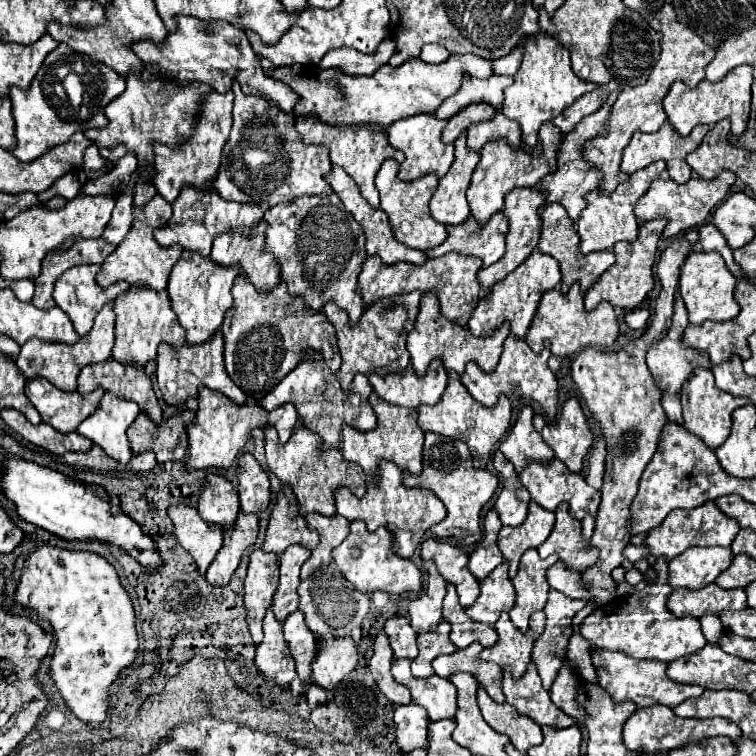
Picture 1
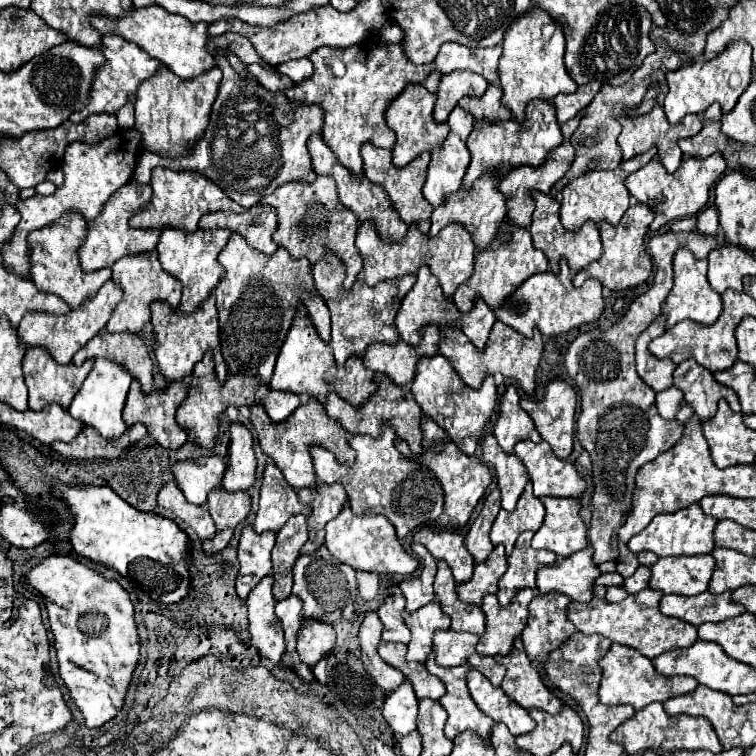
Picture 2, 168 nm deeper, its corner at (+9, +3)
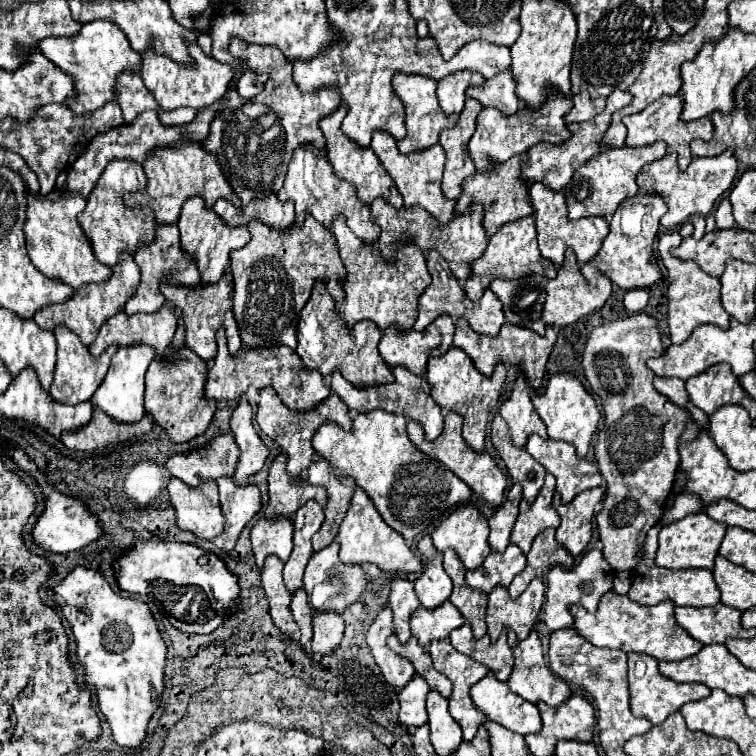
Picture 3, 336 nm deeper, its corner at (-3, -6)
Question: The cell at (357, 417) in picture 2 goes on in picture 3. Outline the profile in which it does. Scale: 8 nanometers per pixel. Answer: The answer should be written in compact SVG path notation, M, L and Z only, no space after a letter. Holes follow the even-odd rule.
M336 368L336 372L332 372L332 392L336 392L342 398L342 402L354 412L364 412L366 414L370 410L382 408L386 412L402 414L406 418L412 418L412 420L420 422L426 430L426 440L436 440L442 432L444 416L442 416L440 406L430 396L430 384L426 382L426 376L416 376L416 374L408 372L408 368L396 368L394 370L394 382L384 384L384 386L368 386L368 388L360 388L360 386L344 380L340 370Z

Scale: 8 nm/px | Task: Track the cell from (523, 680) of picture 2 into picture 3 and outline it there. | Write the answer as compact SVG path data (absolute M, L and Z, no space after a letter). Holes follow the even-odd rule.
M532 628L532 632L528 634L526 640L512 640L510 642L512 652L514 652L514 670L508 678L508 686L512 692L520 694L524 700L538 704L538 702L546 702L548 706L560 706L572 692L570 686L566 682L562 682L558 676L554 676L550 672L550 668L544 662L544 654L542 654L542 644L538 638L538 632Z

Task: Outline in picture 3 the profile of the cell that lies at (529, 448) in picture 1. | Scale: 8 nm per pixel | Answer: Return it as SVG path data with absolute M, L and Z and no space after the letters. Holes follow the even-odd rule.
M520 372L512 392L508 396L508 400L502 404L500 414L504 416L504 420L510 426L510 434L512 434L512 442L522 448L528 440L530 434L540 434L542 438L548 438L546 434L546 424L540 420L538 412L532 408L532 400L530 400L530 386L526 384L524 374Z

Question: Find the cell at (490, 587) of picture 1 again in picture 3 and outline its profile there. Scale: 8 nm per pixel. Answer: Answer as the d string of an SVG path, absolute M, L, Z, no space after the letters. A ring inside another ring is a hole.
M510 544L504 552L490 552L476 572L466 572L466 582L468 586L488 594L496 584L508 586L524 566L526 556L516 548L516 544Z

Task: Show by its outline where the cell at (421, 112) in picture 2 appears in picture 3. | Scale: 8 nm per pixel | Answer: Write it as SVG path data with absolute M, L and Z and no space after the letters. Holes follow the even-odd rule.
M396 72L396 76L392 78L392 88L394 88L396 96L402 100L404 110L406 110L406 130L408 132L406 132L404 140L398 140L398 150L402 154L424 150L424 148L436 144L438 136L440 136L440 130L456 124L458 114L448 116L448 114L442 112L442 108L438 104L438 98L436 98L436 80L432 80L428 76L420 76L420 74L402 74L402 72Z

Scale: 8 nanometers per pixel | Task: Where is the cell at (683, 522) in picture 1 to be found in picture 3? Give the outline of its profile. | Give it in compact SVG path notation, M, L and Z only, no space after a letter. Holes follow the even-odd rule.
M706 512L688 514L682 520L674 520L672 524L660 530L660 546L656 552L656 566L668 570L688 570L688 568L714 568L714 558L718 554L720 542L724 538L726 526L712 520Z

